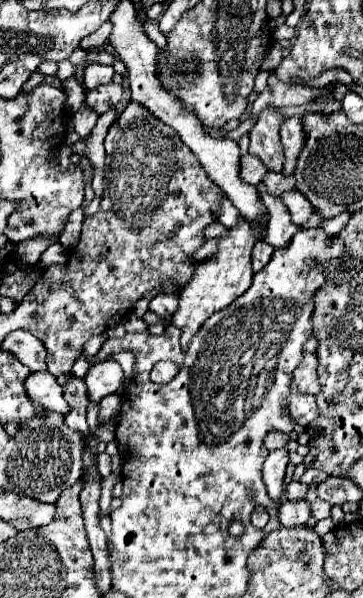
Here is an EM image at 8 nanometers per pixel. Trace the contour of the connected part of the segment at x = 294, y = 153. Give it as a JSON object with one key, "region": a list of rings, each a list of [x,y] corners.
{"region":[[[302,116],[288,118],[280,128],[280,136],[282,136],[282,146],[284,146],[284,168],[282,168],[282,172],[284,172],[284,176],[290,176],[296,168],[298,154],[304,150],[306,132],[304,132],[304,124],[302,124]]]}

